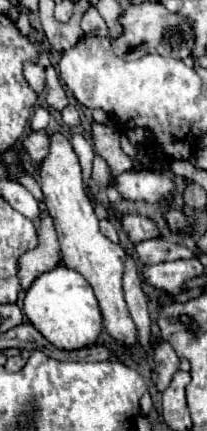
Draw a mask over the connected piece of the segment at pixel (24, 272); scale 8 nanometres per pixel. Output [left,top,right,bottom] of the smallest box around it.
[19,216,61,290]

